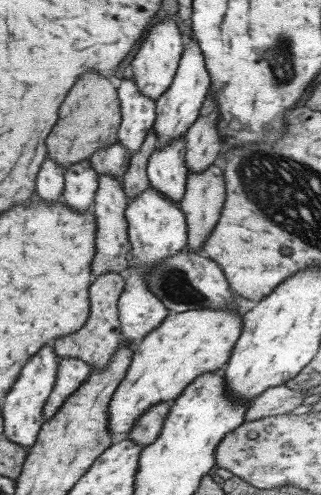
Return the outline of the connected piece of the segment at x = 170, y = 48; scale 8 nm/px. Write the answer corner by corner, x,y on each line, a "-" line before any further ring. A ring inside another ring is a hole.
164,17
153,26
148,27
144,41
140,43
140,47
134,59
132,59
132,76
138,91
148,99
156,101
166,89
168,89
174,73
176,73
178,61
182,53
182,37
176,28
176,25
170,17

